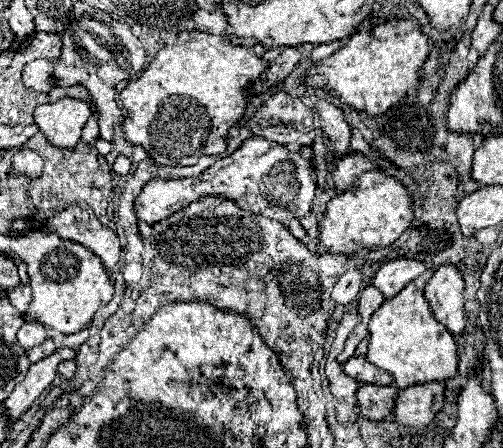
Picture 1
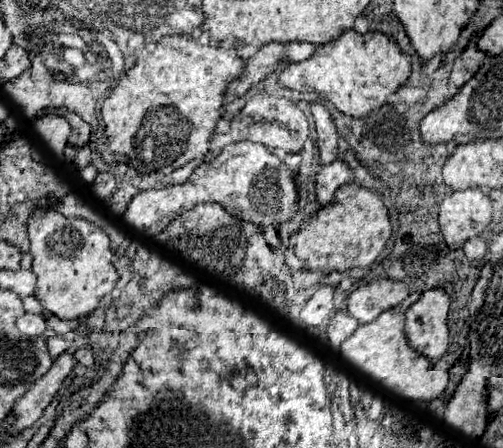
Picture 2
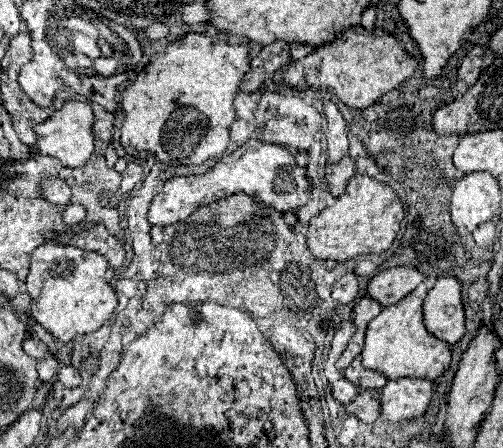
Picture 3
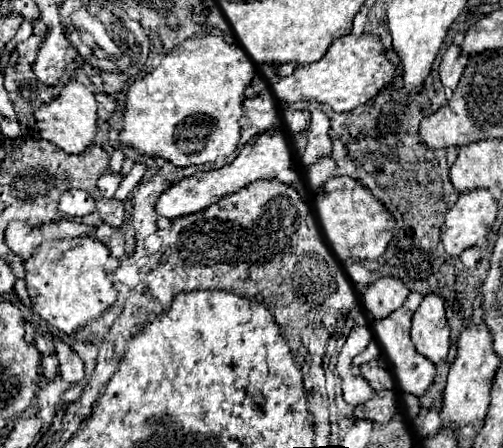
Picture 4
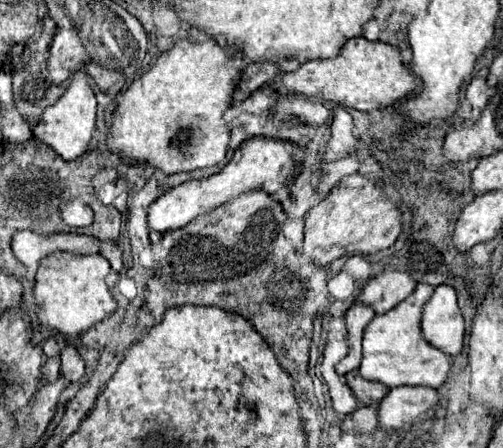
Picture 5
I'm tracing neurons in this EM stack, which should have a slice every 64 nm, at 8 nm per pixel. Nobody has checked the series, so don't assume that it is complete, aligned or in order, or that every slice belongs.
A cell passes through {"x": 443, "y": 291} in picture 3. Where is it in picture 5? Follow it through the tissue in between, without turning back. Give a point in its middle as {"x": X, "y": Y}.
{"x": 443, "y": 328}

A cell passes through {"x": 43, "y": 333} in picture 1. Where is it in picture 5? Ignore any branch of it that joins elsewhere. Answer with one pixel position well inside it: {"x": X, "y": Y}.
{"x": 53, "y": 347}

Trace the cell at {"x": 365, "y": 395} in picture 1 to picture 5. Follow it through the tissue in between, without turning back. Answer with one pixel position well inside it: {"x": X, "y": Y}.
{"x": 364, "y": 421}

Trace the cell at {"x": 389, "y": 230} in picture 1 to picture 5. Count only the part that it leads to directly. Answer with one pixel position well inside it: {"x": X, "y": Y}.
{"x": 354, "y": 216}

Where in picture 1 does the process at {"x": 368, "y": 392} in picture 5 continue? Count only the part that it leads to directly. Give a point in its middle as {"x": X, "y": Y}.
{"x": 357, "y": 366}

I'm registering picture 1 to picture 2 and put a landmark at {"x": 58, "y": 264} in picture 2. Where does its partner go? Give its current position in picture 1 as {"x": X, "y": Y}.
{"x": 55, "y": 286}

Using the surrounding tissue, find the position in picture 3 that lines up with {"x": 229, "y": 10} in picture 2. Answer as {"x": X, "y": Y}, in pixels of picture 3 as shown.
{"x": 245, "y": 3}

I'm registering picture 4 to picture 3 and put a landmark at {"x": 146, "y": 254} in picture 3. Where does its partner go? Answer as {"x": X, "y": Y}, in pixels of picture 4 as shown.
{"x": 152, "y": 244}

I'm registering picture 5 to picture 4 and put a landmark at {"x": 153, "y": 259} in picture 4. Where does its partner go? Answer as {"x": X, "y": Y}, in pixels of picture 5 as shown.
{"x": 148, "y": 274}

